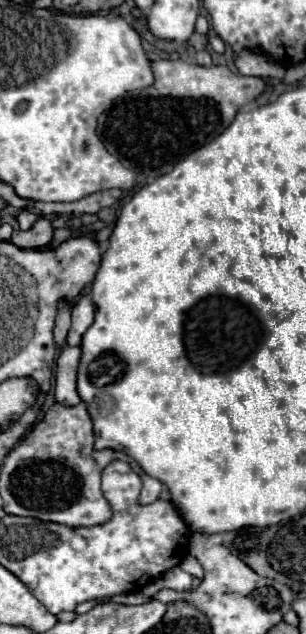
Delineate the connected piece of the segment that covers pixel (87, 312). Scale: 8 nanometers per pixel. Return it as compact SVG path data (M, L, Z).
M80 296L80 300L72 306L72 328L68 332L68 346L80 346L84 332L94 322L94 304L88 296Z

